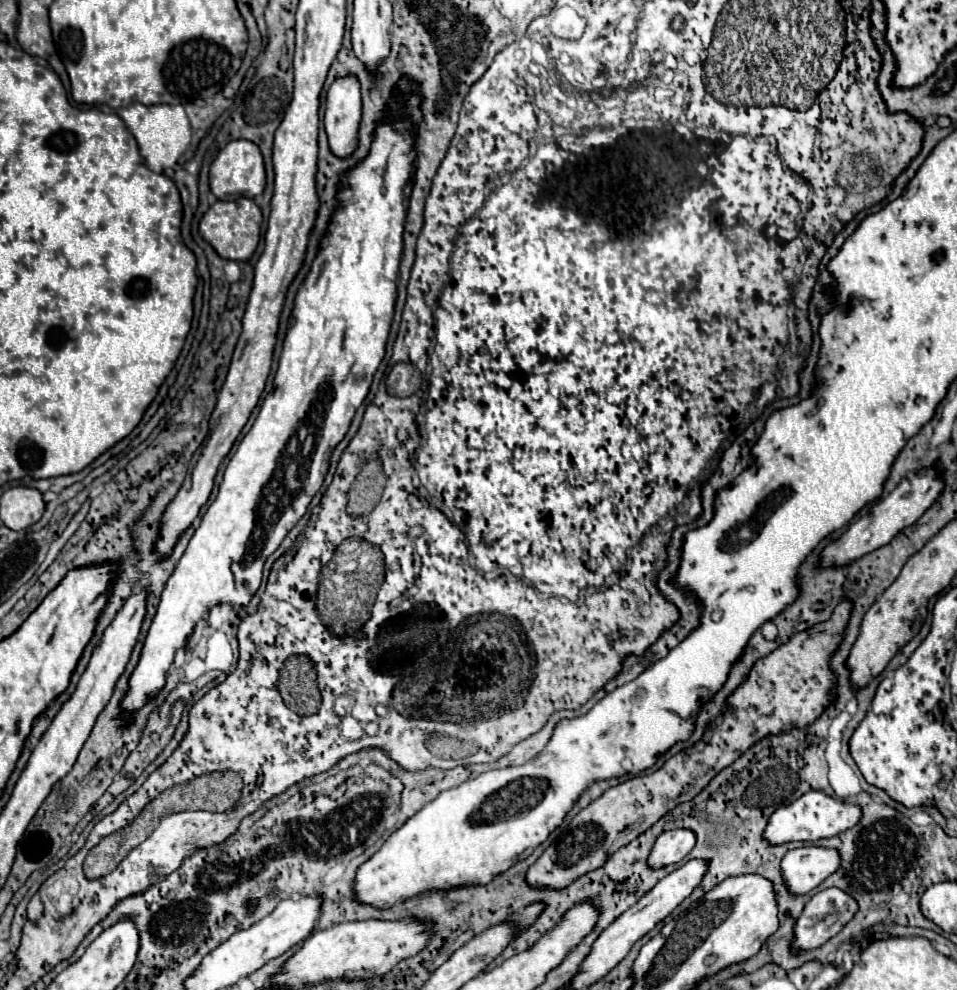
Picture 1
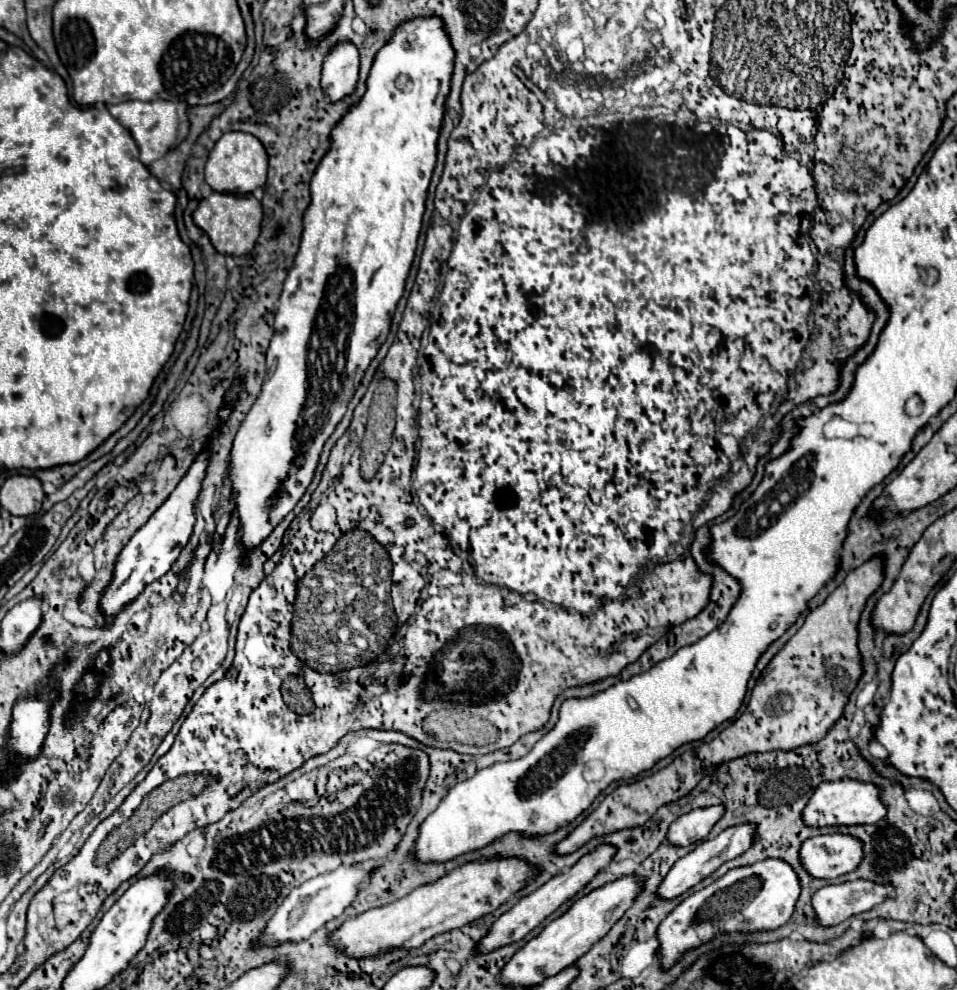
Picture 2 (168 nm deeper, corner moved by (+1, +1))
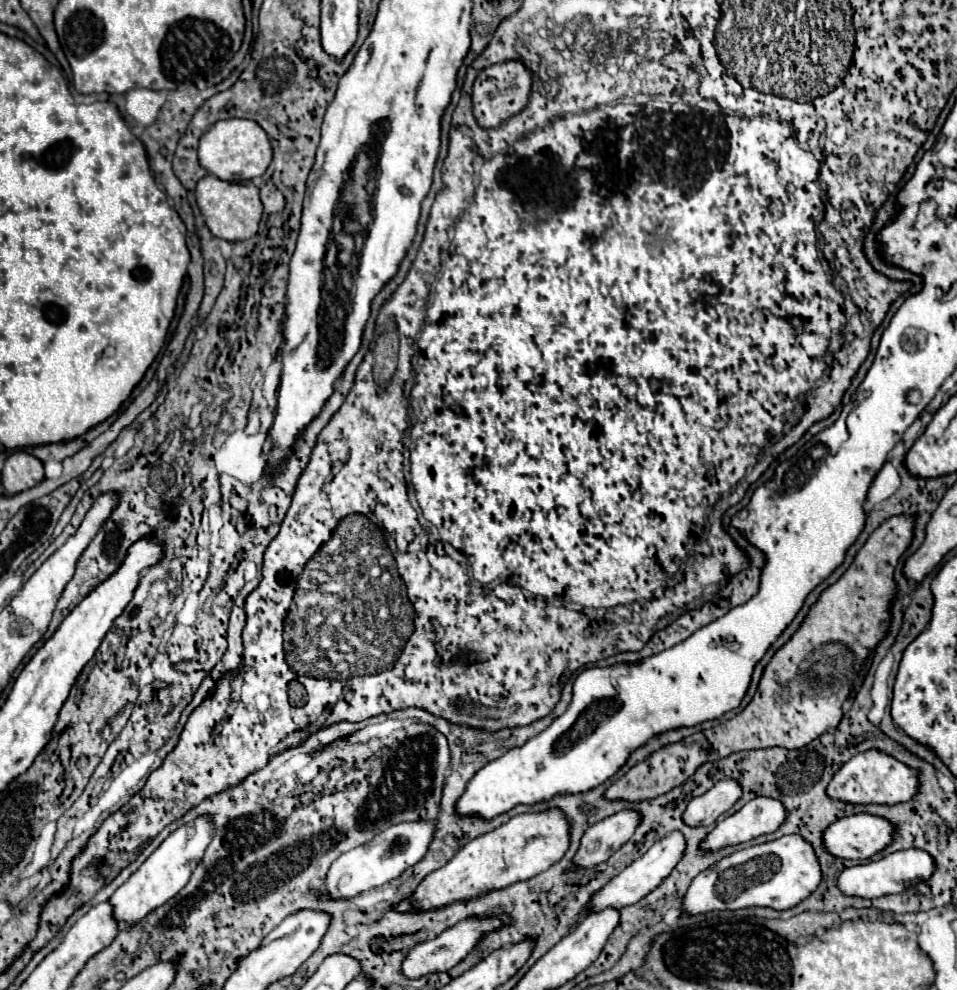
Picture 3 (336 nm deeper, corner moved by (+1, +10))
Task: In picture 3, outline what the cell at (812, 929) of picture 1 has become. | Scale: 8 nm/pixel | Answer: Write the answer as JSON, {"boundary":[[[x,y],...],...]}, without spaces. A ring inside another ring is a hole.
{"boundary":[[[916,848],[900,850],[900,852],[884,856],[882,860],[876,860],[876,862],[866,862],[866,864],[844,868],[838,878],[838,890],[846,896],[880,898],[880,896],[888,896],[888,894],[898,894],[898,892],[906,890],[908,886],[916,886],[918,882],[930,878],[932,870],[934,870],[934,862],[928,852],[916,850]]]}

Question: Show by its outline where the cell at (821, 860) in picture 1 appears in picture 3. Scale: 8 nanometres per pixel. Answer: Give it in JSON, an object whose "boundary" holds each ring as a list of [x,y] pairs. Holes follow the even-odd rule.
{"boundary":[[[854,814],[832,822],[822,832],[822,846],[834,858],[868,860],[892,842],[892,824],[872,814]]]}

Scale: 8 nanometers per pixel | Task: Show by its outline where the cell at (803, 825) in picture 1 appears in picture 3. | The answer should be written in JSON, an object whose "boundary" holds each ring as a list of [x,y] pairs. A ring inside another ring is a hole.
{"boundary":[[[868,750],[864,754],[856,754],[854,758],[850,758],[834,774],[826,792],[832,800],[840,800],[840,802],[894,806],[900,802],[908,802],[918,792],[918,772],[904,766],[892,756],[880,754],[878,750]]]}

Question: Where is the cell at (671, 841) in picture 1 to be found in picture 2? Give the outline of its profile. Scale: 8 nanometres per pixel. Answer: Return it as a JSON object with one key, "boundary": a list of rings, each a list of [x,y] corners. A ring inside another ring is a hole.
{"boundary":[[[712,805],[688,811],[670,825],[668,841],[672,845],[692,845],[704,841],[710,829],[722,819],[722,815],[724,815],[724,805]]]}

